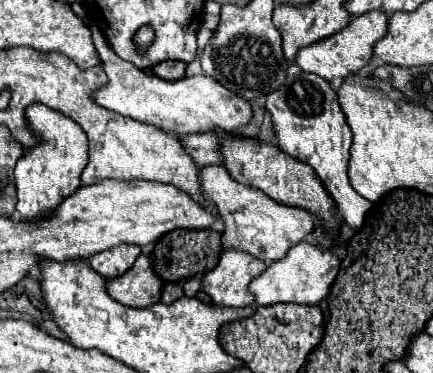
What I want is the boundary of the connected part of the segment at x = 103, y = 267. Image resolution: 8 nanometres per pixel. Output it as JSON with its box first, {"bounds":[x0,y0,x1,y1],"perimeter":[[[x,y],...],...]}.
{"bounds":[89,243,141,279],"perimeter":[[[121,243],[117,247],[111,247],[107,251],[101,251],[101,253],[95,253],[93,257],[89,257],[89,267],[107,279],[117,277],[135,263],[139,253],[141,253],[139,245]]]}

